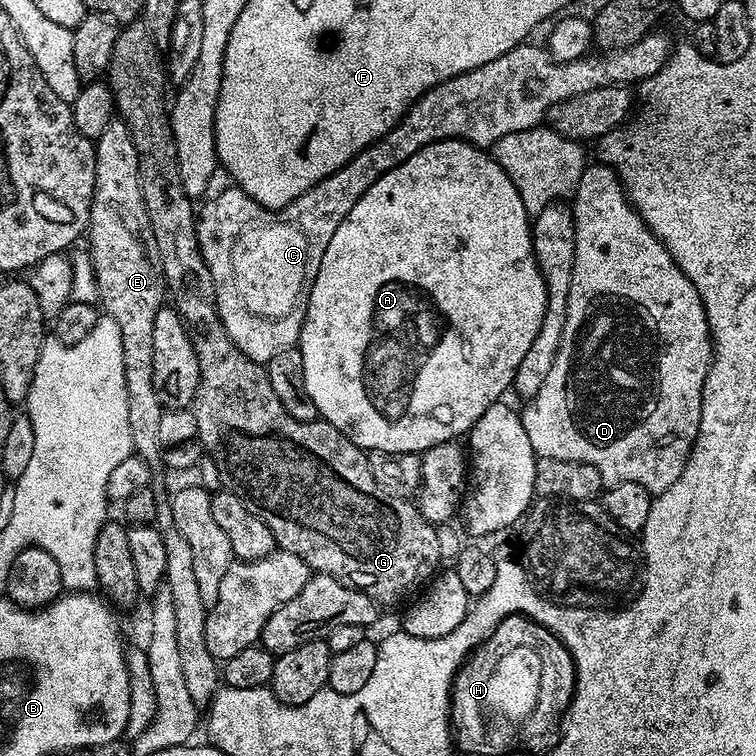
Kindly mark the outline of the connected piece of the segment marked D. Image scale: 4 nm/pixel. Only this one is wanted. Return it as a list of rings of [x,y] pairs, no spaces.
[[[603,162],[585,163],[584,172],[575,186],[570,207],[574,214],[574,278],[570,282],[570,302],[566,302],[566,326],[562,330],[562,342],[558,346],[558,354],[554,358],[554,366],[550,366],[550,374],[542,382],[538,394],[530,397],[530,402],[522,408],[522,419],[526,426],[526,434],[530,438],[530,446],[537,457],[549,456],[573,460],[576,464],[589,464],[598,470],[605,485],[611,486],[622,482],[638,482],[646,486],[646,490],[659,494],[667,490],[682,474],[688,461],[688,455],[696,444],[696,435],[700,429],[702,418],[702,394],[708,371],[712,365],[712,331],[708,329],[708,311],[704,309],[702,298],[686,278],[686,274],[676,265],[676,259],[669,254],[666,246],[650,230],[650,226],[632,207],[632,201],[620,176],[613,168]]]

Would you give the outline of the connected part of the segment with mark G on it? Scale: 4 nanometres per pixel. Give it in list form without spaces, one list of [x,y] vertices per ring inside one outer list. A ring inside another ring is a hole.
[[[128,22],[121,27],[118,38],[114,42],[114,54],[110,54],[110,62],[108,63],[108,71],[106,73],[106,83],[112,89],[112,98],[115,107],[118,109],[119,119],[124,121],[125,126],[130,130],[130,138],[134,142],[134,150],[138,150],[138,166],[140,167],[140,185],[142,186],[142,194],[146,202],[146,210],[150,218],[150,226],[156,235],[158,242],[158,254],[160,261],[164,267],[164,283],[167,291],[170,293],[170,298],[174,301],[174,307],[180,316],[183,317],[184,323],[188,325],[192,341],[194,342],[194,350],[198,354],[198,370],[200,371],[200,385],[196,391],[196,399],[194,401],[194,411],[196,414],[196,430],[198,433],[199,443],[204,443],[209,453],[214,457],[220,468],[233,480],[235,487],[250,501],[251,507],[255,509],[259,515],[264,517],[266,523],[270,526],[270,530],[274,534],[277,545],[285,552],[293,552],[298,554],[298,558],[302,558],[308,564],[309,569],[313,573],[323,574],[325,576],[335,576],[337,580],[344,581],[350,588],[357,588],[360,592],[365,592],[372,597],[377,605],[396,604],[408,591],[411,590],[415,584],[423,585],[441,567],[440,564],[440,536],[437,525],[432,524],[427,520],[419,507],[411,499],[402,496],[393,496],[392,493],[386,491],[374,478],[374,474],[368,465],[368,452],[360,448],[354,441],[349,440],[344,433],[339,432],[338,429],[329,424],[323,418],[314,420],[299,420],[294,418],[282,406],[282,402],[278,402],[278,394],[274,394],[274,386],[270,386],[270,378],[268,377],[268,370],[265,365],[259,364],[258,361],[250,359],[246,354],[242,354],[238,350],[238,346],[230,338],[230,334],[224,329],[224,323],[220,320],[218,314],[218,306],[216,305],[216,287],[214,286],[214,278],[210,274],[210,266],[206,266],[206,258],[202,258],[202,250],[200,243],[196,237],[196,217],[198,215],[197,209],[194,207],[193,197],[186,194],[186,190],[182,186],[182,174],[178,170],[178,146],[174,142],[174,134],[172,133],[172,121],[170,119],[170,108],[166,103],[164,104],[164,84],[166,85],[166,60],[162,55],[161,45],[156,43],[156,39],[150,34],[150,30],[142,22]]]

